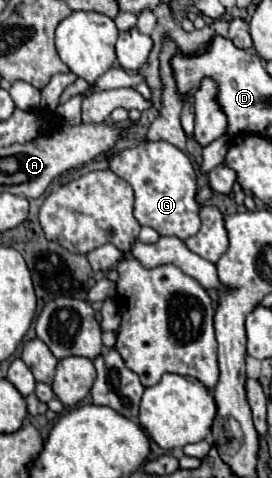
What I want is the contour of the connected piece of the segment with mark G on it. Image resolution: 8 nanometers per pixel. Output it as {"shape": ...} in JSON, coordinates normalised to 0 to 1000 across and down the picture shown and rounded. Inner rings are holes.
{"shape":[[[574,295],[574,299],[537,299],[522,308],[485,308],[456,312],[449,320],[426,320],[404,337],[404,354],[471,379],[500,404],[493,421],[493,454],[515,462],[515,471],[544,471],[574,479],[588,492],[647,492],[654,500],[706,496],[735,479],[735,454],[728,454],[728,425],[713,421],[721,408],[721,358],[706,349],[706,337],[676,316],[640,308],[618,295]]]}

